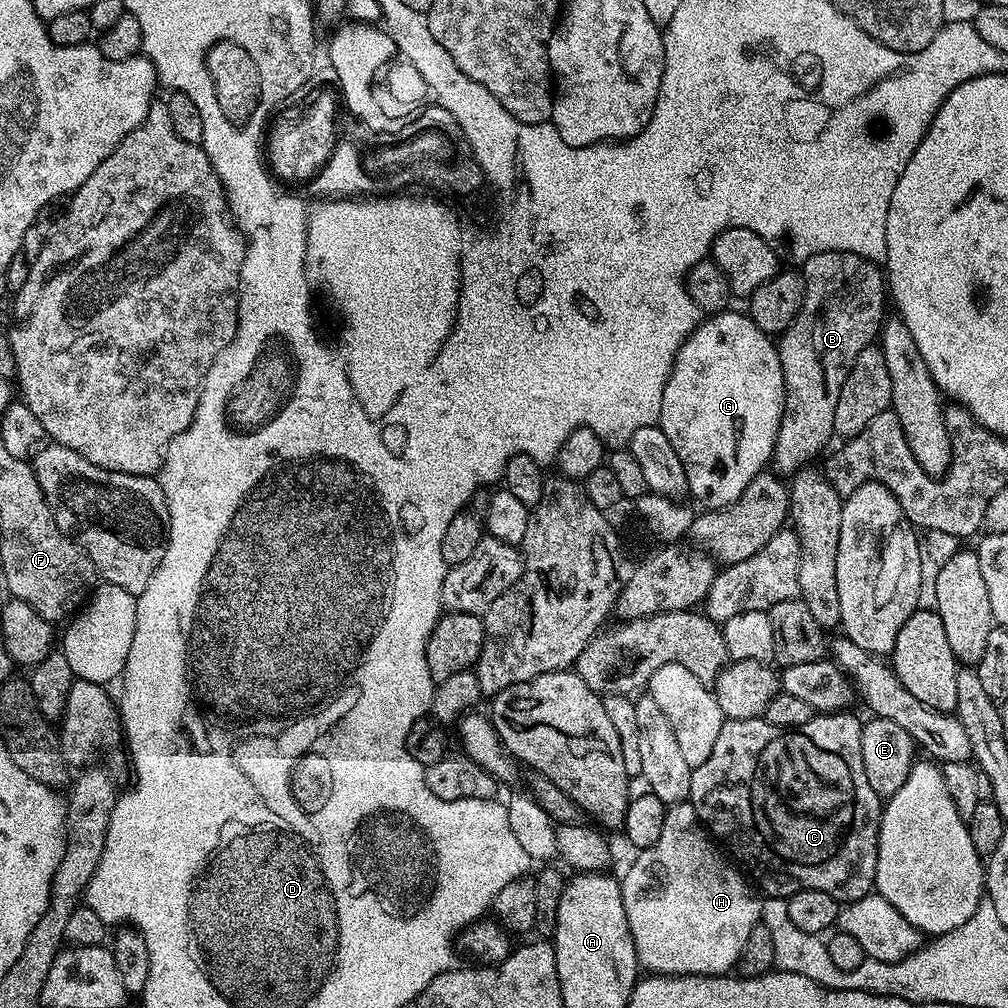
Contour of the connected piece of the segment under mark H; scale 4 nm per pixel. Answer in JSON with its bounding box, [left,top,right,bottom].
[620,801,762,976]

